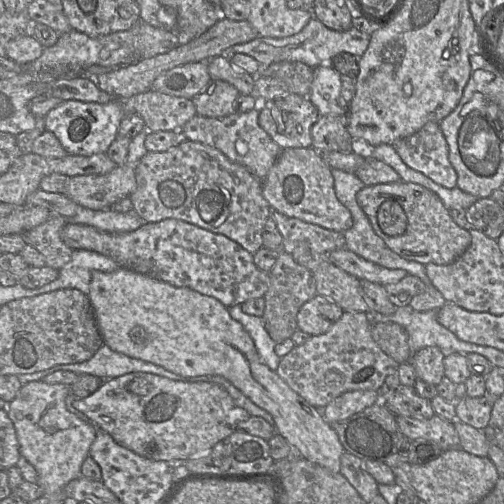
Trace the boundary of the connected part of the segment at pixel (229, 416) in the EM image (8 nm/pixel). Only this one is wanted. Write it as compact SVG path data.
M132 372L104 380L102 386L90 396L83 399L75 398L72 407L84 413L119 445L154 461L188 460L196 452L209 454L217 443L236 431L240 422L251 417L216 383L176 381L146 372Z

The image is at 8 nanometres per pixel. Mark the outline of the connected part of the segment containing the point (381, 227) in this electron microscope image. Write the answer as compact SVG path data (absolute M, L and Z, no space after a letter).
M411 182L366 186L357 193L357 203L368 217L375 233L396 254L423 265L448 265L470 246L471 234L459 227L450 210L431 190Z

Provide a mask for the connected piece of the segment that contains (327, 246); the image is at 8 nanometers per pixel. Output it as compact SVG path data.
M272 211L273 218L283 237L282 250L289 253L294 260L312 273L322 264L329 261L331 252L346 248L344 233L334 232L316 224L311 224L297 218L288 217L280 212Z

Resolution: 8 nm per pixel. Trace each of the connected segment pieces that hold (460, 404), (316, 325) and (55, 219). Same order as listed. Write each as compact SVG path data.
M465 397L455 402L456 420L476 429L485 430L489 427L490 416L496 400L500 397L471 398Z
M317 294L300 308L296 317L297 326L311 336L325 334L343 313L343 309L332 299Z
M52 215L45 223L22 233L26 244L36 248L46 260L46 265L57 270L65 266L72 257L73 250L61 238L67 219Z

